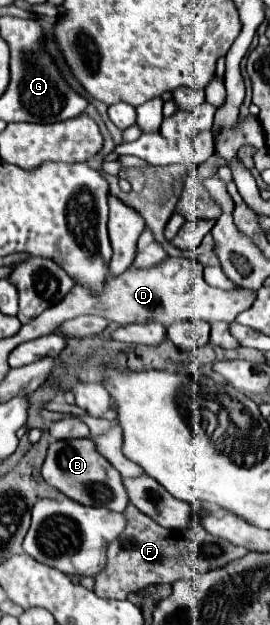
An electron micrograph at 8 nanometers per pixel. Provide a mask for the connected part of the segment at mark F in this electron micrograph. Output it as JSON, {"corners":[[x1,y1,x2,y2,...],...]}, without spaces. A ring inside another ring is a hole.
{"corners":[[127,505,123,515,127,519,127,527,123,529,123,535,119,535,119,539,109,543,107,565,95,577,93,591,99,597,125,599,129,593,139,591,147,585,157,585,157,583,171,585,179,579,193,579,199,573,225,567,227,563,241,559,243,555,249,553,243,547,237,547,225,539,209,535,199,525,193,525,189,529,183,529,183,555,181,555,181,531,159,527,159,523,143,515,133,505]]}

